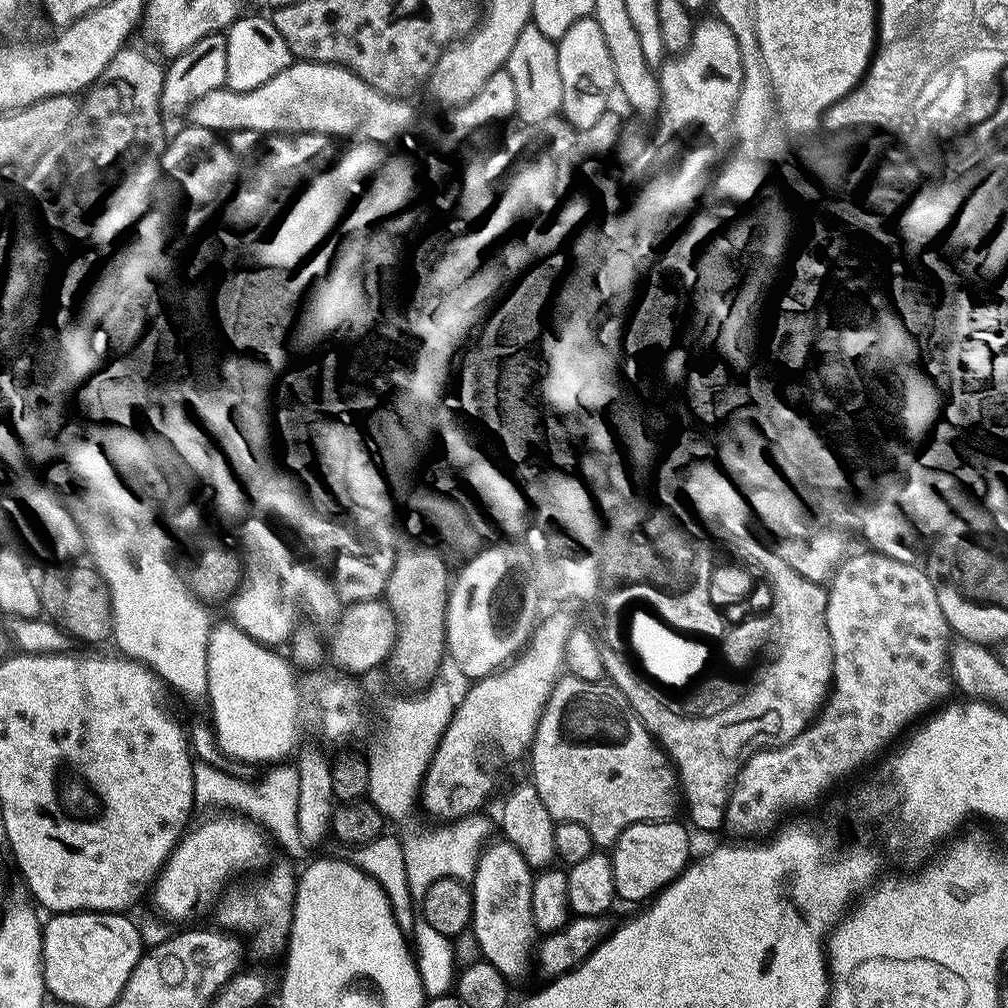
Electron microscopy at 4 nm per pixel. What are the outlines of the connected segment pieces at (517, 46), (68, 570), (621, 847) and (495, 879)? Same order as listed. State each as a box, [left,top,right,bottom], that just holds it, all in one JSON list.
[[506,26,562,126],[38,562,112,646],[611,819,692,902],[470,840,538,982]]

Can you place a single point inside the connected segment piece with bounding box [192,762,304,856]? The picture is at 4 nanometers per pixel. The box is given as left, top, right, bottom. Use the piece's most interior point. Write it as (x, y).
(272, 802)

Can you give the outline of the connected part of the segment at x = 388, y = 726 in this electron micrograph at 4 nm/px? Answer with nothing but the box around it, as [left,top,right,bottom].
[366,686,454,821]

